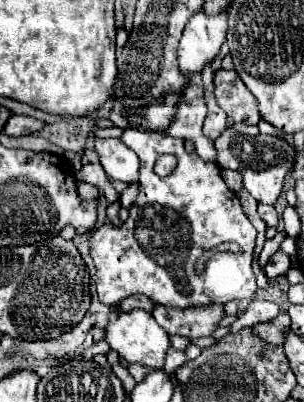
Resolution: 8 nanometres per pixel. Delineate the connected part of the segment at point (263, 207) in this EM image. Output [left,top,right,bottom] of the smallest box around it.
[258,204,278,226]

